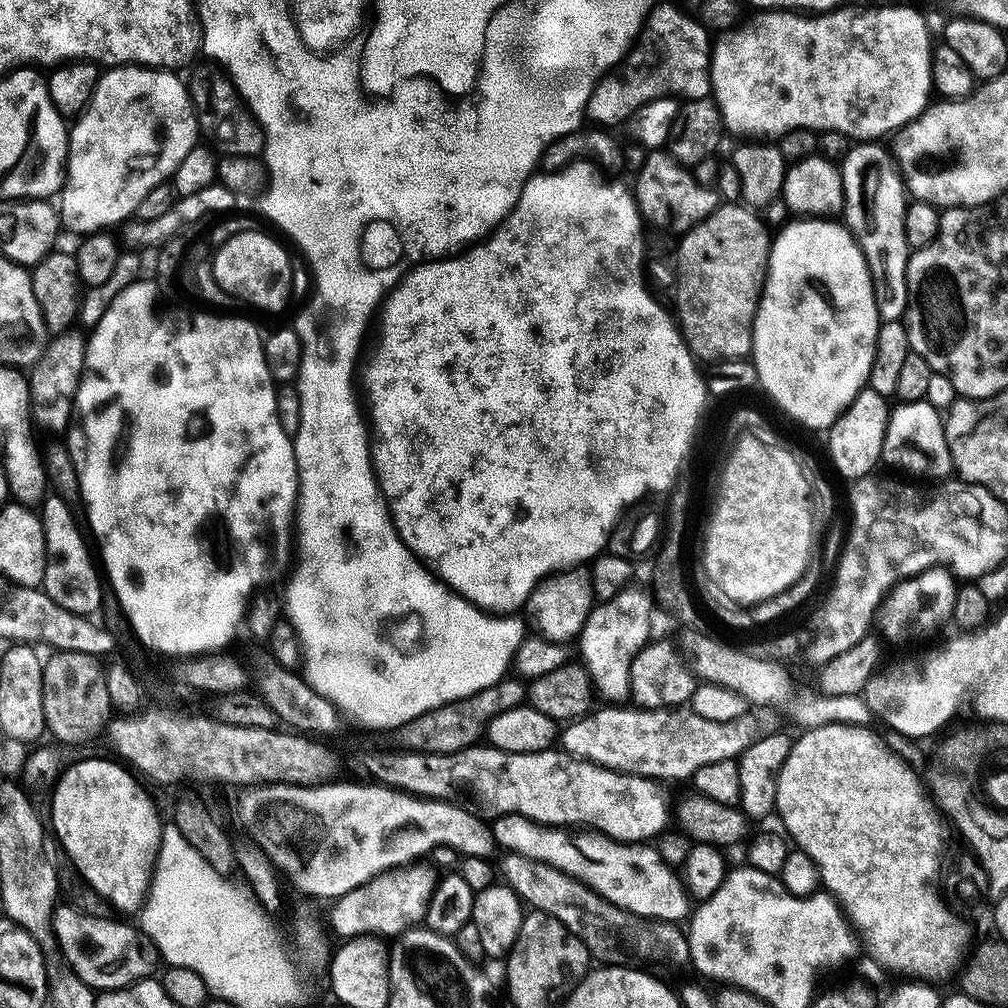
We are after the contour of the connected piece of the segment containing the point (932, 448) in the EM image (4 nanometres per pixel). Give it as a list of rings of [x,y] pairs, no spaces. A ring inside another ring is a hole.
[[[925,399],[897,403],[888,414],[886,438],[882,442],[880,459],[885,465],[888,463],[900,472],[932,480],[928,482],[940,482],[951,477],[954,469],[950,450],[946,446],[941,409],[930,406]]]

